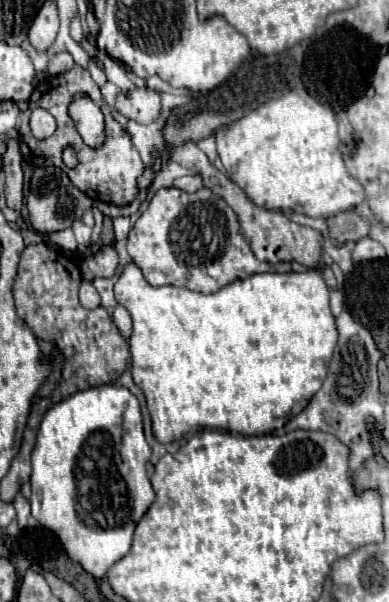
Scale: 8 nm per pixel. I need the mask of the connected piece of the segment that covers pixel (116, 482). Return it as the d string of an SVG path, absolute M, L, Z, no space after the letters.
M119 384L75 392L43 416L31 452L31 514L41 526L53 530L63 542L69 558L79 562L97 580L105 578L105 572L129 552L133 530L155 500L145 470L151 458L151 446L143 436L143 416L139 408L139 400Z

